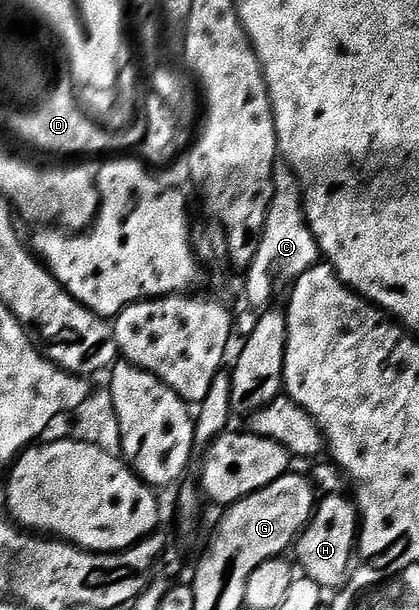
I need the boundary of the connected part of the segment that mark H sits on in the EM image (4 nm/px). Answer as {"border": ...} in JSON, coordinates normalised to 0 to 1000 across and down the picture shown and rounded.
{"border":[[[823,808],[783,810],[757,818],[749,844],[737,861],[711,877],[706,903],[709,926],[721,926],[718,939],[728,946],[754,951],[771,969],[797,970],[823,961],[828,946],[850,915],[859,844],[842,821],[826,818]]]}

